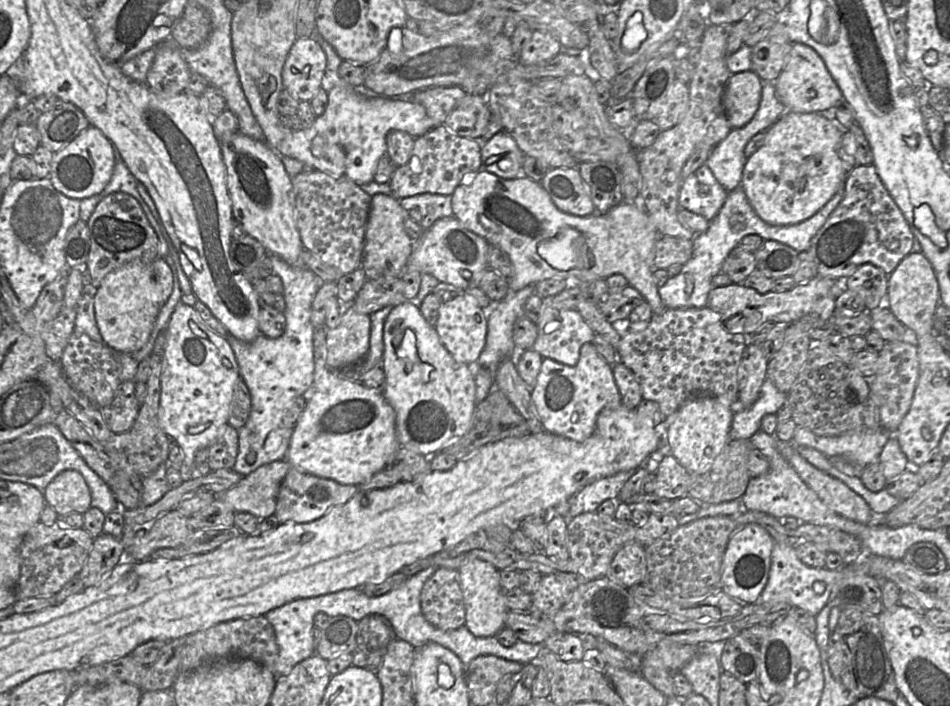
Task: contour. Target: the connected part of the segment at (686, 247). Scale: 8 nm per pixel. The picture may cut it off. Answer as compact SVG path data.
M660 236L655 244L654 267L667 269L675 263L685 264L692 256L693 241L674 236Z

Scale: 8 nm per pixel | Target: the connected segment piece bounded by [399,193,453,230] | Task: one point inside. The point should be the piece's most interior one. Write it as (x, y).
(433, 207)

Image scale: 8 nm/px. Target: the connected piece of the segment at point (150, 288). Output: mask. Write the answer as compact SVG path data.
M133 261L105 276L94 295L95 319L100 335L108 347L116 353L134 353L148 341L160 308L165 303L160 287L156 284L152 263Z

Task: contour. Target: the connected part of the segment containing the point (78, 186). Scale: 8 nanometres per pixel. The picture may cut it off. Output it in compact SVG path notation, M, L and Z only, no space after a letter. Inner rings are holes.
M94 126L84 129L74 140L54 153L49 180L56 191L66 197L82 200L100 193L110 181L117 151L111 141Z

